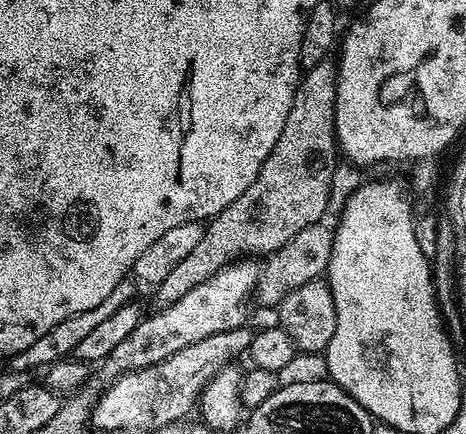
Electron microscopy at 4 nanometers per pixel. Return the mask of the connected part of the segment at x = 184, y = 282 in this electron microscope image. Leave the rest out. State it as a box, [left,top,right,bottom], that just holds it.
[155,58,338,308]

